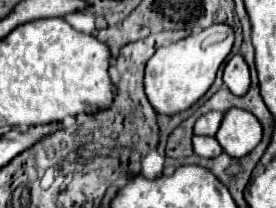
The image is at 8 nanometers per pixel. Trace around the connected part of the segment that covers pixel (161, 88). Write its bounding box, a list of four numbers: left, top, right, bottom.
[144,24,234,114]

